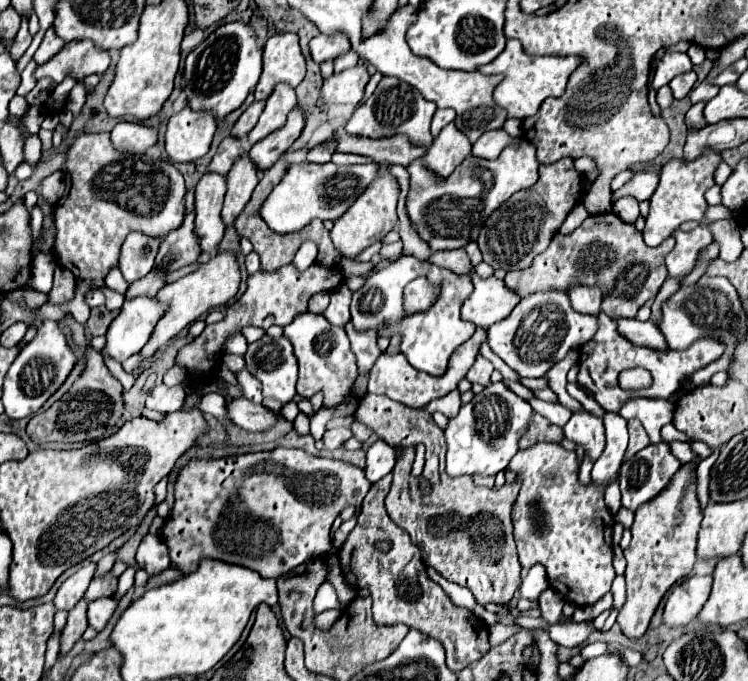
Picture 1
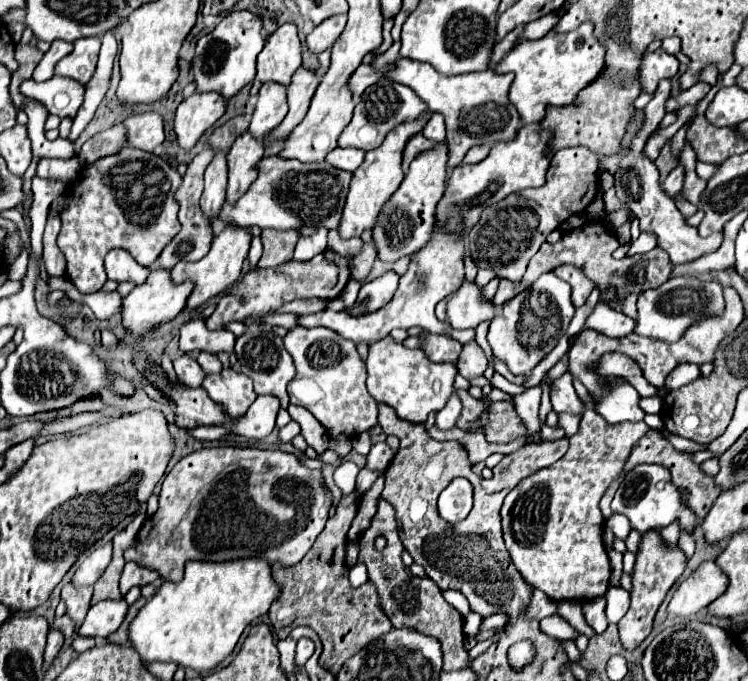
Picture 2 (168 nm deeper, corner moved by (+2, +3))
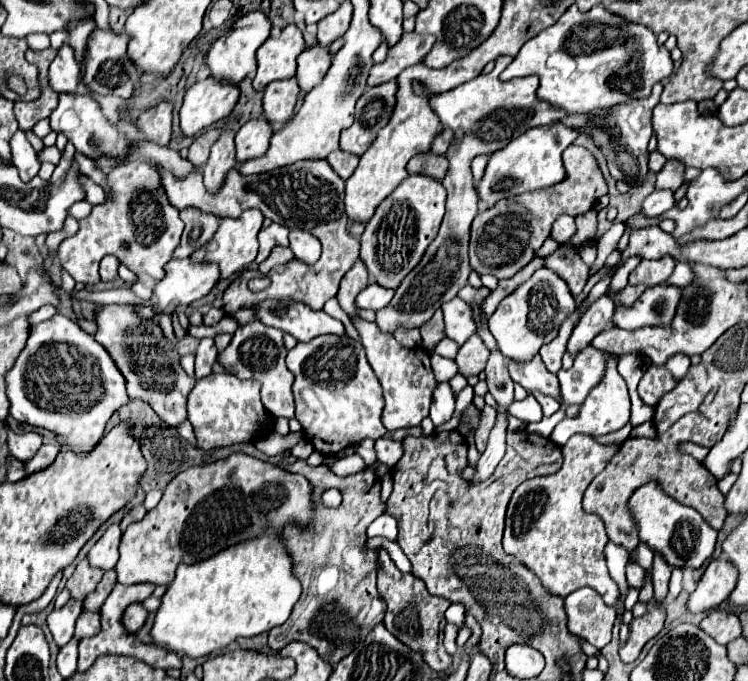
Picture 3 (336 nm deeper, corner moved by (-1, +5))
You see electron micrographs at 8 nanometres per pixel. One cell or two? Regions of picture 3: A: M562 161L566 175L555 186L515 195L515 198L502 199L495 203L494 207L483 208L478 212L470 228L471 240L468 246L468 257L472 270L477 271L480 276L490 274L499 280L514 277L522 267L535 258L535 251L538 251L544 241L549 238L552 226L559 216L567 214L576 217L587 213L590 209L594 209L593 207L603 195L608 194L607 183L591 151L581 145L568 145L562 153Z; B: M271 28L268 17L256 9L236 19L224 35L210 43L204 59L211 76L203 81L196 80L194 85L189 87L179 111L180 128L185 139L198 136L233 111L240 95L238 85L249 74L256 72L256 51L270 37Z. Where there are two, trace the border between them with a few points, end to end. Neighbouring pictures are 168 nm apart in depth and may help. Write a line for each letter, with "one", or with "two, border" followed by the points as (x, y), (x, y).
A: one
B: two, border (211, 76), (217, 80), (230, 82), (237, 86)

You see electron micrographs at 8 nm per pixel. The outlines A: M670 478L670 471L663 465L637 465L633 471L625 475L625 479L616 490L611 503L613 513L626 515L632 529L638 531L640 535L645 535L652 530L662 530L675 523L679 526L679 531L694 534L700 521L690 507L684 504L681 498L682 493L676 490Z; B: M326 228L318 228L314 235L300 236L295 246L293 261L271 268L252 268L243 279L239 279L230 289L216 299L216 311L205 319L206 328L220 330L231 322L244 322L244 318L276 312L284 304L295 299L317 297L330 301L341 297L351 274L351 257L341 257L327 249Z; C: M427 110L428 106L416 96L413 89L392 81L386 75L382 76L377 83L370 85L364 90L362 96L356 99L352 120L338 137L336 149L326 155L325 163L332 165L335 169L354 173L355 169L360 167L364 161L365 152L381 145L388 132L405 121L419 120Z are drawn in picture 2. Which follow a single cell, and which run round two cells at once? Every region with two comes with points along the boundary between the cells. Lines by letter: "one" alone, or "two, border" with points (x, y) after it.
A: one
B: two, border (326, 249), (308, 260), (293, 260)
C: two, border (337, 146), (354, 146), (364, 152)

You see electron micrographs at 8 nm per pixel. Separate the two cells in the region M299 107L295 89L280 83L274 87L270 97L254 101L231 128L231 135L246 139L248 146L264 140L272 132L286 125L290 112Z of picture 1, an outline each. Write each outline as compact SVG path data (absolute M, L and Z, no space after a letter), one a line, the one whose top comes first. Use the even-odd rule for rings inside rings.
M284 83L275 86L270 97L267 98L266 106L257 124L247 134L246 144L248 146L257 144L272 132L278 131L286 125L288 115L297 107L299 103L295 89Z
M267 99L254 101L246 111L238 118L236 124L231 128L231 135L237 138L246 139L247 134L254 128L259 120L260 114L266 106Z

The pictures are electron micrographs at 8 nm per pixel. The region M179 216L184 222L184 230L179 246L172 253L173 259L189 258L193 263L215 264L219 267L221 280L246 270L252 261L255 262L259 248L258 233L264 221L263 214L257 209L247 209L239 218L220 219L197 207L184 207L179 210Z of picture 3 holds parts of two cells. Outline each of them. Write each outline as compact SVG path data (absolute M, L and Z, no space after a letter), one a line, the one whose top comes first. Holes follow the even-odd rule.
M184 207L179 210L179 216L184 222L184 230L172 258L182 260L211 241L220 225L220 218L197 207Z
M251 208L243 211L239 218L220 219L220 225L206 246L194 251L189 259L193 263L212 263L219 267L220 279L227 279L234 273L240 273L255 262L258 254L259 242L258 233L262 229L264 221L263 214L257 209Z

